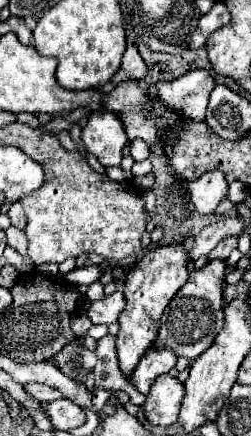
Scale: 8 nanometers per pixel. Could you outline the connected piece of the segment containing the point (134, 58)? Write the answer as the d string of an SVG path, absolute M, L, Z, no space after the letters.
M129 43L129 45L127 45L127 51L125 51L125 55L123 55L123 63L121 63L121 67L117 69L117 73L113 75L113 79L98 89L102 93L109 93L109 91L112 91L115 85L119 85L121 81L125 81L125 79L137 79L137 81L139 81L139 79L143 79L145 75L147 75L147 65L145 65L145 61L141 59L141 55L139 55L135 43Z

